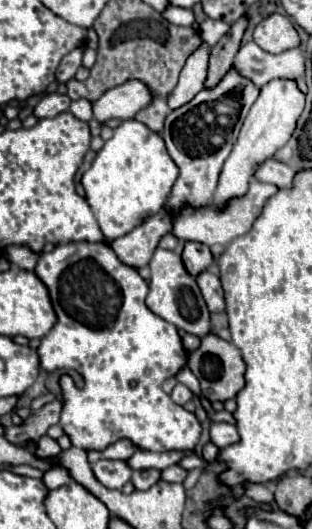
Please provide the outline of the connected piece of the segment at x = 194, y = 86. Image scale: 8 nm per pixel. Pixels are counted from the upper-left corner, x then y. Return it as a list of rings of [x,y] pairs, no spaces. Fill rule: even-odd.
[[[203,43],[185,63],[181,75],[179,75],[179,83],[173,89],[171,97],[169,97],[169,107],[177,109],[183,103],[191,101],[205,83],[207,77],[207,65],[209,65],[209,47]]]

